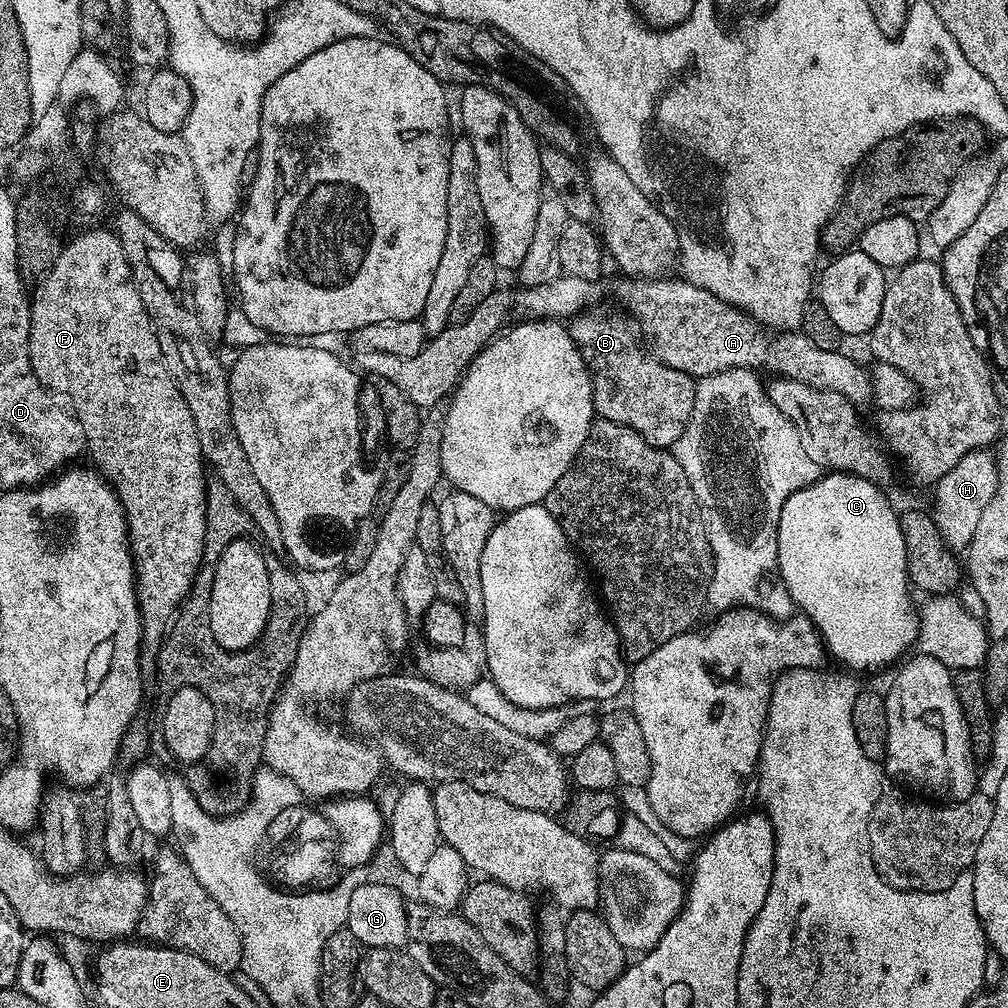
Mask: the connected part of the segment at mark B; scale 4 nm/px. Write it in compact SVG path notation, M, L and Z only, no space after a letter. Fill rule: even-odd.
M585 310L571 317L568 333L578 346L592 379L595 415L637 432L650 446L671 449L690 422L696 397L696 380L682 370L667 368L642 343L636 321L620 312Z

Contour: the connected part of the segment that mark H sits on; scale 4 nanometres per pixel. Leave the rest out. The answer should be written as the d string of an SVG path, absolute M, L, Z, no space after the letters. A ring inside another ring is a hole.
M981 450L966 454L954 470L950 470L934 485L936 491L936 508L934 519L944 545L951 548L953 553L963 553L974 538L974 530L978 530L978 522L982 519L982 510L990 506L990 498L998 490L1000 475L996 469L996 457L991 451Z

